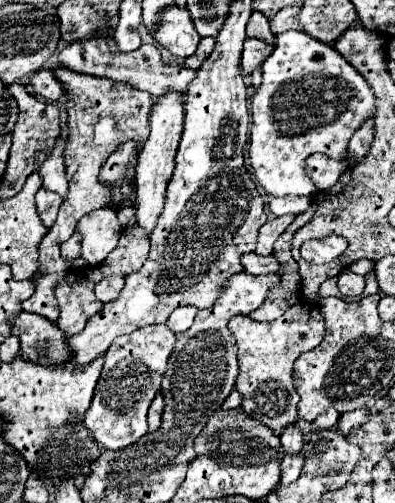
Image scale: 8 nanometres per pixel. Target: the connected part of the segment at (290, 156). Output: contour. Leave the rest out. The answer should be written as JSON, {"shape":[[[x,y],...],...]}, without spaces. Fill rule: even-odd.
{"shape":[[[286,31],[276,35],[274,53],[262,63],[262,85],[252,97],[252,129],[250,129],[250,165],[254,167],[258,183],[268,195],[312,195],[316,185],[304,171],[304,159],[312,153],[324,153],[332,159],[342,159],[352,133],[376,113],[374,93],[364,77],[330,45],[314,41],[302,31]]]}

